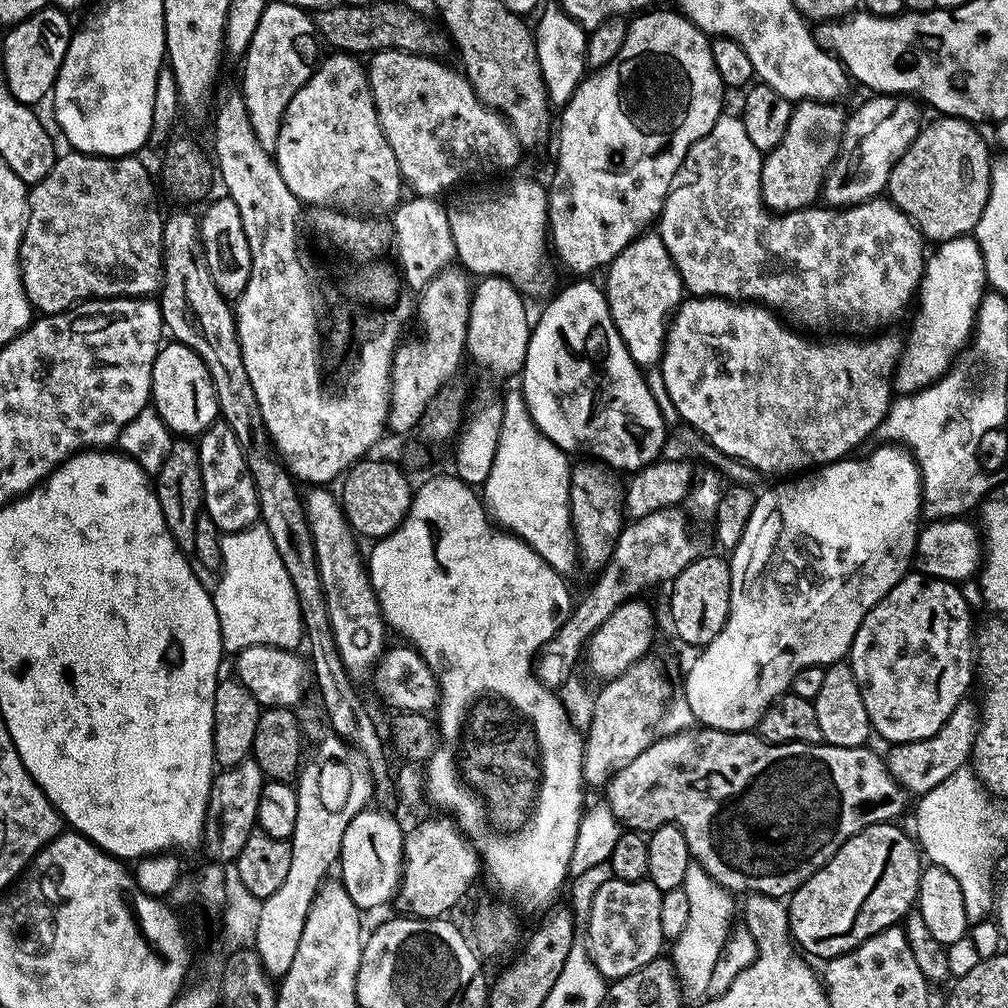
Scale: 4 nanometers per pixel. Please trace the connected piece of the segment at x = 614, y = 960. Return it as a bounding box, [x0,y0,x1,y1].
[586,879,666,982]

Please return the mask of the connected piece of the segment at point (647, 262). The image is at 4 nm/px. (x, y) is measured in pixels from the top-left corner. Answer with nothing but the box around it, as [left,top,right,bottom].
[603,230,686,369]

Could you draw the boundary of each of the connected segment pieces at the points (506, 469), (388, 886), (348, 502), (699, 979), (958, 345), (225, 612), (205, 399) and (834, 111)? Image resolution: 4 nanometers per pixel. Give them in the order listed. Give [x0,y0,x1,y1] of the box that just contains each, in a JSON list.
[[482,394,578,574],[338,811,405,910],[340,458,414,540],[670,862,738,998],[894,235,986,394],[212,522,305,654],[151,342,218,438],[760,100,846,214]]

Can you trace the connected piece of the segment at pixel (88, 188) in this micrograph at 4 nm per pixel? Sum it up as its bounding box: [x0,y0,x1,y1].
[20,150,166,316]

